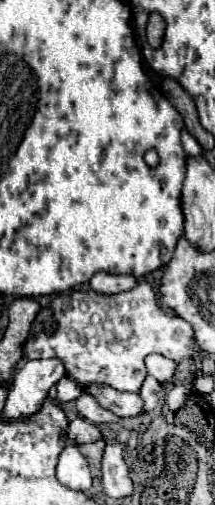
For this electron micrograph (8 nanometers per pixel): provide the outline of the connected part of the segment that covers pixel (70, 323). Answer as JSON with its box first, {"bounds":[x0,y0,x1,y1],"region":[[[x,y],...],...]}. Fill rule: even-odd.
{"bounds":[24,281,194,393],"region":[[[146,281],[116,295],[96,291],[62,293],[52,299],[50,309],[56,329],[54,333],[46,333],[46,327],[36,321],[24,345],[26,359],[60,359],[66,375],[82,389],[88,385],[110,385],[116,391],[138,393],[148,375],[144,365],[146,355],[158,353],[182,363],[194,351],[194,331],[190,325],[160,305],[156,291]]]}

